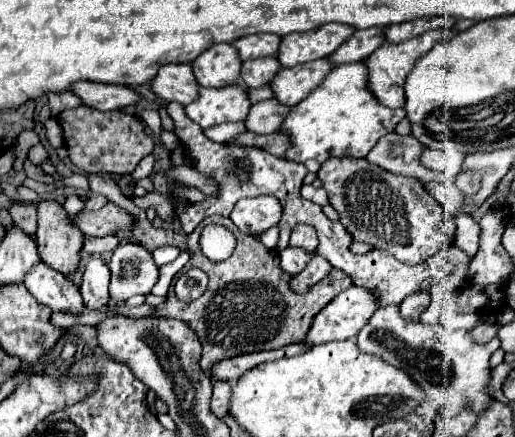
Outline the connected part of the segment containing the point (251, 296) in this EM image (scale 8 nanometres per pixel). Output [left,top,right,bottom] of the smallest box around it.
[89,175,353,373]

